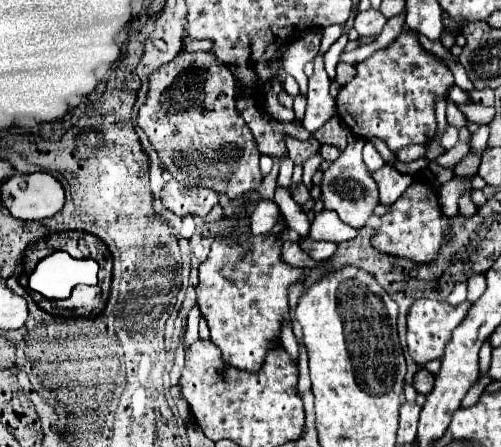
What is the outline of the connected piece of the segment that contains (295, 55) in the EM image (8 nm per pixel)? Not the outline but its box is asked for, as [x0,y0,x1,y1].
[284,27,322,95]

